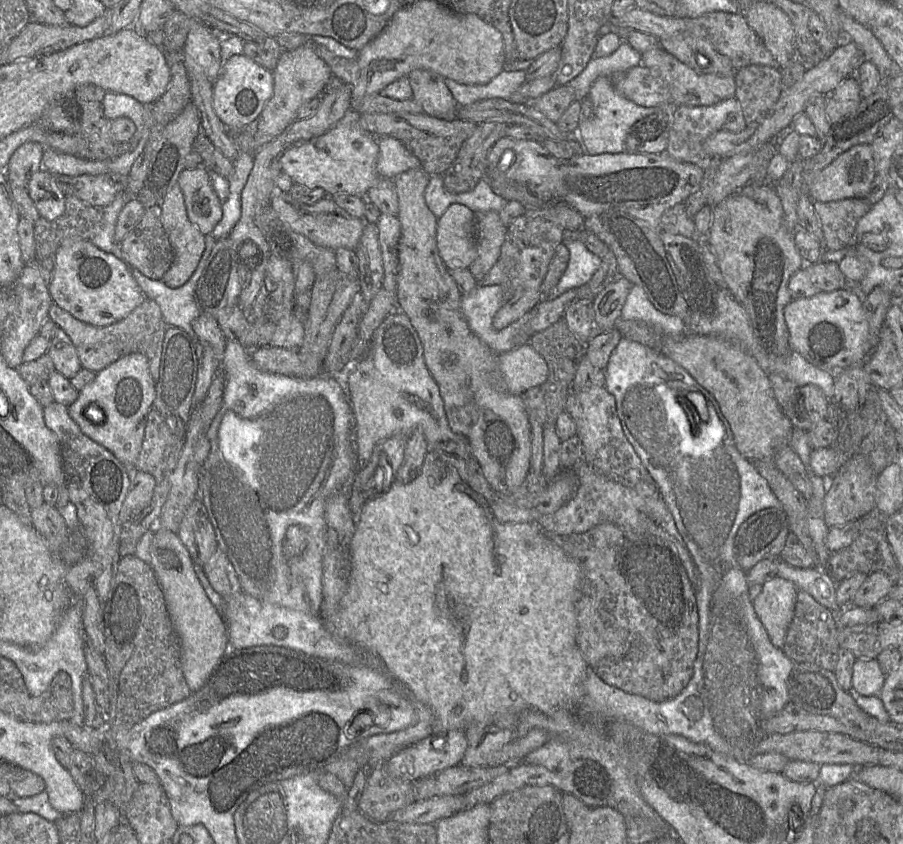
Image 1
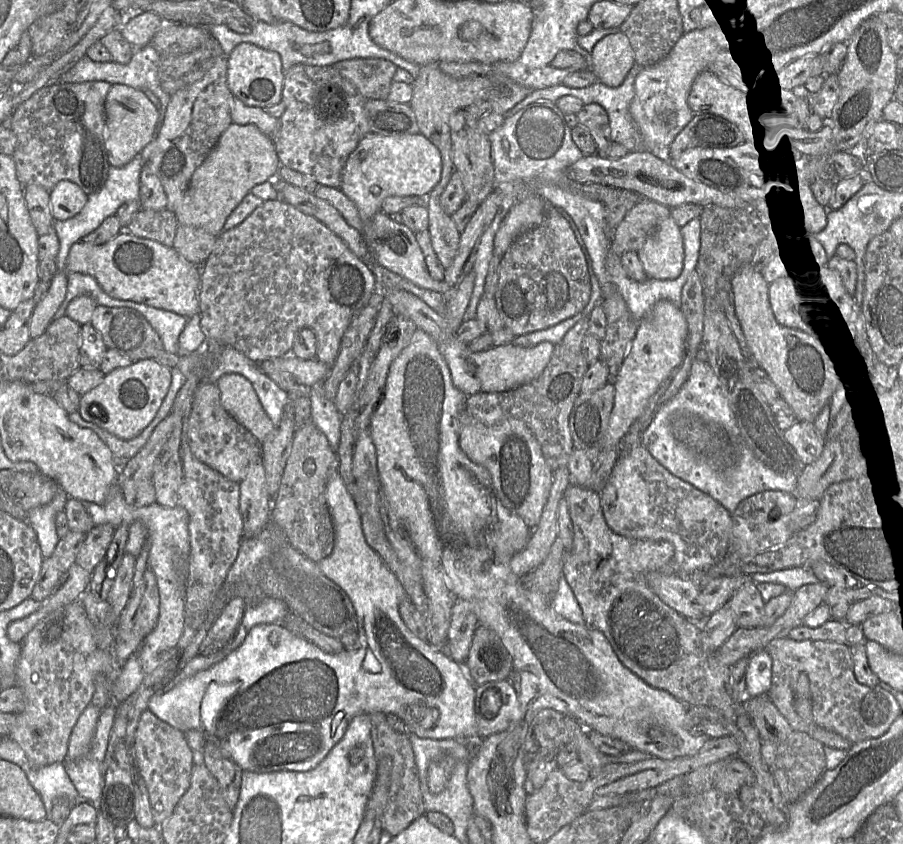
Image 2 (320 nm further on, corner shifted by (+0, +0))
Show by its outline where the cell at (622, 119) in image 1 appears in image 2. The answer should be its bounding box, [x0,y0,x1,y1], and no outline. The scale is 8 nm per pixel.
[508,63,645,151]

